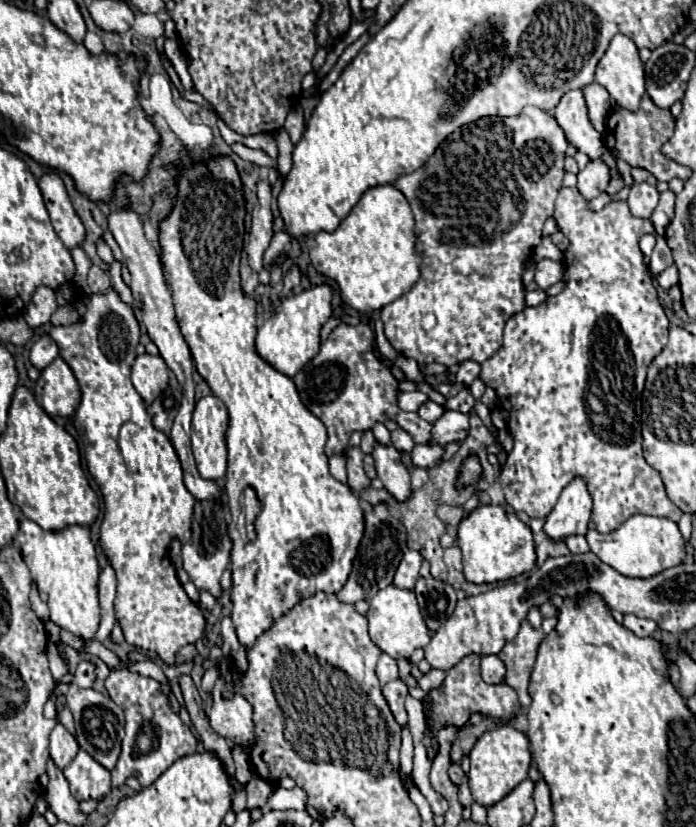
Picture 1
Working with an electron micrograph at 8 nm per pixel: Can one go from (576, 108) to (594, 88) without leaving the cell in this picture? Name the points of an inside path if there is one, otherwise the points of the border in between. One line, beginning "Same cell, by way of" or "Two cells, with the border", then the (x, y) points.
Two cells, with the border (582, 89), (586, 101), (588, 118), (590, 119), (592, 126), (594, 126), (594, 128), (598, 132), (603, 133)

